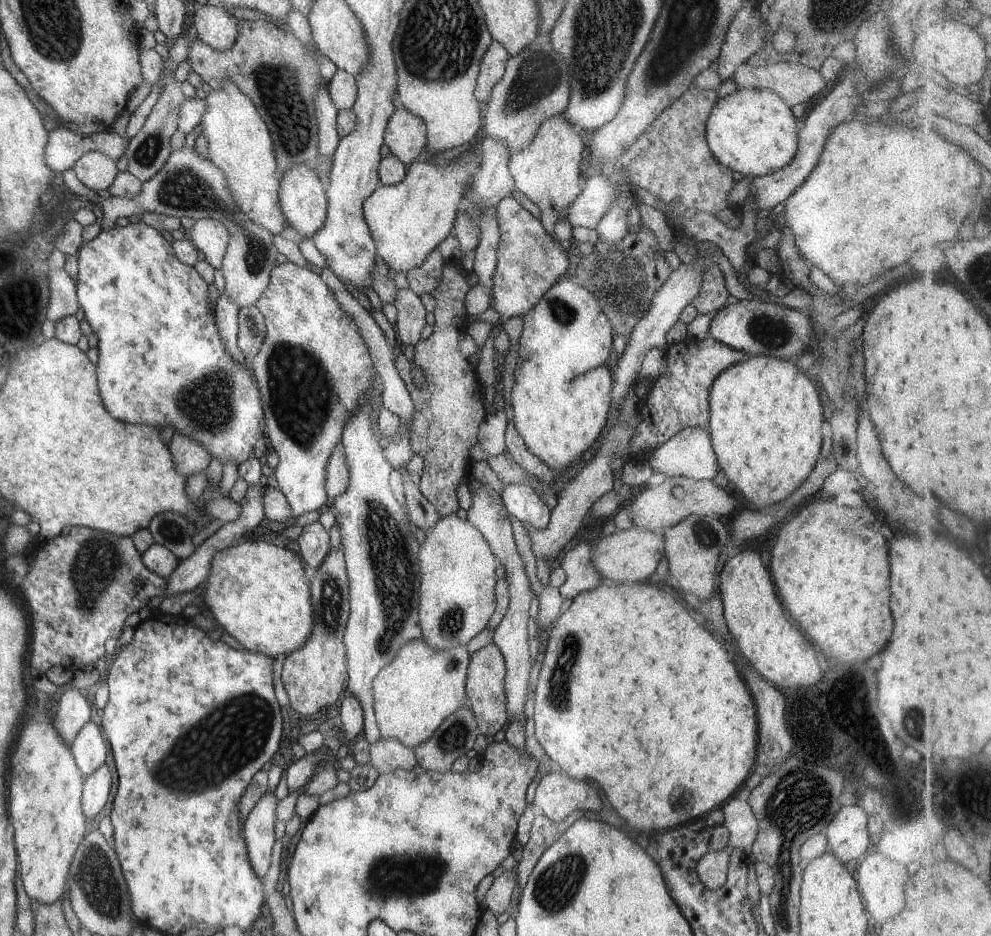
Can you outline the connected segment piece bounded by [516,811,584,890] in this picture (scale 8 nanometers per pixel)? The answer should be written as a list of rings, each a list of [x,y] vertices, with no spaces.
[[[574,811],[564,820],[561,820],[561,822],[555,823],[544,815],[536,812],[531,828],[529,828],[529,840],[522,846],[520,853],[521,861],[517,864],[516,882],[518,890],[523,889],[539,856],[541,856],[575,820],[582,818],[583,814],[583,811]]]

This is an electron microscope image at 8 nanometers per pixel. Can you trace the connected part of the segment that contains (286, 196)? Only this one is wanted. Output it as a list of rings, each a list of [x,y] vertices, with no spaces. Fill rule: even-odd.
[[[307,163],[295,166],[285,172],[283,176],[279,176],[277,197],[281,214],[285,218],[286,226],[290,226],[303,239],[311,239],[324,224],[326,218],[324,190],[325,188],[317,180]]]

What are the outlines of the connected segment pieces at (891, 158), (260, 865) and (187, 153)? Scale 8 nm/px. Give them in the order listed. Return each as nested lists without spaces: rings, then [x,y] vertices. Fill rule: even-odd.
[[[856,116],[853,120],[836,125],[825,140],[818,162],[814,165],[813,170],[805,178],[805,181],[785,200],[785,208],[781,215],[785,220],[785,229],[788,229],[793,236],[794,246],[799,257],[810,264],[811,267],[818,268],[823,274],[833,282],[833,285],[840,291],[844,287],[864,286],[871,283],[873,278],[877,278],[890,270],[893,266],[903,266],[905,260],[911,256],[911,252],[919,246],[935,246],[945,240],[955,240],[959,234],[961,224],[973,210],[975,202],[975,190],[971,192],[967,184],[957,182],[957,166],[967,166],[975,162],[973,156],[968,154],[963,148],[948,142],[943,136],[940,136],[934,129],[913,129],[913,132],[903,127],[893,128],[893,126],[881,126],[875,119]]]
[[[273,793],[261,796],[242,826],[246,860],[257,879],[262,879],[270,866],[270,855],[275,840],[274,811],[277,800]]]
[[[183,146],[181,150],[175,150],[175,152],[171,152],[169,154],[169,157],[167,158],[167,161],[165,162],[165,165],[154,175],[149,178],[149,180],[144,181],[142,183],[141,189],[139,190],[139,193],[131,199],[127,199],[124,197],[110,197],[107,199],[104,198],[98,198],[97,202],[94,204],[99,203],[100,209],[102,211],[102,219],[100,220],[101,230],[103,229],[109,229],[113,226],[113,222],[117,218],[122,217],[130,217],[130,216],[137,216],[140,217],[144,212],[149,213],[155,213],[155,214],[162,214],[166,217],[177,217],[180,218],[181,216],[190,217],[191,219],[197,221],[199,218],[203,217],[210,217],[211,219],[216,219],[217,221],[220,221],[223,226],[225,226],[225,229],[228,231],[229,234],[229,241],[228,246],[226,247],[225,255],[223,256],[222,262],[221,262],[221,274],[223,275],[223,280],[225,281],[225,290],[224,294],[227,296],[227,298],[238,307],[238,310],[244,307],[249,307],[254,305],[254,303],[257,301],[257,298],[263,293],[263,290],[267,287],[269,278],[270,278],[270,271],[273,267],[276,266],[276,256],[277,252],[272,244],[272,236],[269,235],[263,228],[260,228],[259,226],[256,226],[253,222],[250,222],[238,209],[237,206],[233,203],[233,200],[231,199],[230,193],[226,190],[225,180],[223,177],[223,174],[215,167],[211,162],[208,162],[207,158],[201,159],[194,151],[194,148],[186,148]]]

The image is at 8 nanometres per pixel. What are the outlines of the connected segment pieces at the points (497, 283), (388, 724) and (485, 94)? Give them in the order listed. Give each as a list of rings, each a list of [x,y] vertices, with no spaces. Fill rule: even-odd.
[[[504,197],[495,207],[495,218],[498,225],[499,241],[496,247],[496,268],[492,277],[493,309],[499,315],[498,324],[493,328],[500,328],[506,320],[524,317],[524,315],[541,299],[541,296],[562,276],[568,268],[566,252],[560,243],[549,235],[537,217],[533,217],[524,210],[513,198]]]
[[[422,639],[405,642],[396,656],[377,672],[371,686],[372,710],[375,723],[382,738],[395,738],[405,747],[415,747],[424,742],[447,716],[462,707],[467,707],[464,690],[466,669],[470,654],[465,645],[446,645],[441,649],[429,647]]]
[[[492,41],[480,63],[474,98],[481,104],[488,100],[491,88],[502,78],[509,56],[499,42]]]

